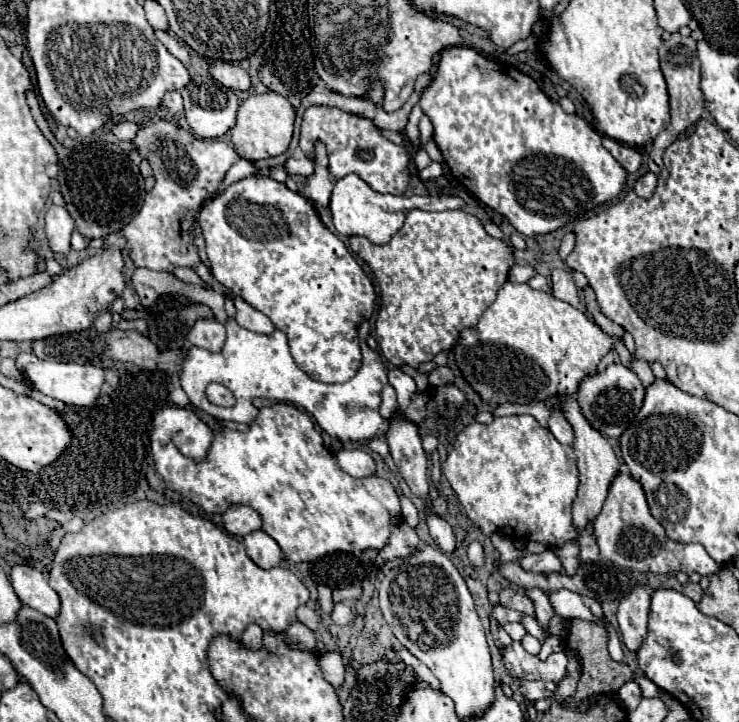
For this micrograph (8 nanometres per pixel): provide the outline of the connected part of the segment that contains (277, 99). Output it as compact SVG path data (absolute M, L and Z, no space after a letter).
M268 91L264 95L250 95L238 109L238 119L232 129L232 145L242 159L260 161L282 155L292 139L294 107L282 95Z

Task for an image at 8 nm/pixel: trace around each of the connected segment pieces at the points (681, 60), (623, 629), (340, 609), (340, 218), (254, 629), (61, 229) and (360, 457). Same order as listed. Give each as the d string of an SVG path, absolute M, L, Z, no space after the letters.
M672 33L668 41L660 45L660 67L668 85L670 93L670 123L668 127L654 139L648 169L658 175L662 171L662 153L664 149L678 139L680 133L684 133L690 125L694 125L700 115L704 113L704 95L700 91L700 61L696 55L696 41L692 37L682 37L680 33Z
M638 585L632 589L628 597L624 597L618 605L618 629L622 633L624 645L636 653L646 639L646 621L650 611L650 589L646 585Z
M336 603L334 605L334 611L332 611L332 621L334 623L338 623L338 625L348 625L352 619L354 619L354 613L352 613L352 609L348 607L348 605L344 605L344 603Z
M346 175L342 179L336 181L332 197L330 197L330 211L332 211L332 221L334 227L340 235L352 237L352 235L362 235L366 239L370 239L376 245L384 245L388 243L398 229L402 227L404 215L410 209L426 209L426 211L444 211L444 209L462 209L466 203L460 197L452 197L452 195L438 195L438 197L424 197L424 195L412 195L412 197L404 197L404 195L382 195L376 193L368 187L368 183L364 183L358 175Z
M250 625L246 631L244 631L244 637L242 637L242 645L256 651L262 647L262 629L258 625Z
M52 205L46 211L46 235L50 249L56 255L66 255L70 251L70 235L74 231L74 221L68 215L66 207Z
M338 449L334 451L338 465L352 477L370 477L376 473L376 463L370 453L362 449Z

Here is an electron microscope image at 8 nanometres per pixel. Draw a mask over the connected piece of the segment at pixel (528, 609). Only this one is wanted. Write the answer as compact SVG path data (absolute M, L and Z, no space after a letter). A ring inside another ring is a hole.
M500 589L500 603L504 607L512 607L516 611L522 611L526 615L534 615L534 605L532 601L522 593L522 591L514 591L514 589Z

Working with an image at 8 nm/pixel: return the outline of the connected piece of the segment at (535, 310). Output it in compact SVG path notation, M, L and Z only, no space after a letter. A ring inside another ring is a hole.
M506 281L496 301L484 311L478 325L464 329L460 333L460 343L454 351L456 365L462 371L464 379L472 389L488 403L536 403L548 395L574 395L580 387L580 381L596 369L600 359L612 351L616 339L604 333L594 321L590 321L580 309L572 307L566 301L556 299L550 293L528 287L528 283L510 283Z

